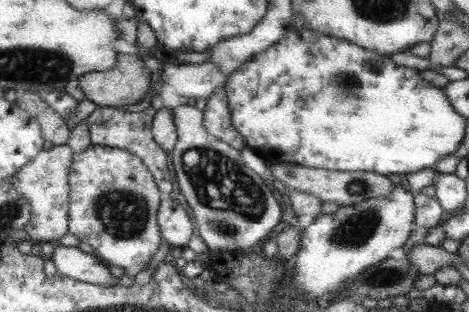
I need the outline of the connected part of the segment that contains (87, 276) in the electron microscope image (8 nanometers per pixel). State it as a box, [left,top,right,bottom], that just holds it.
[49,244,116,287]

